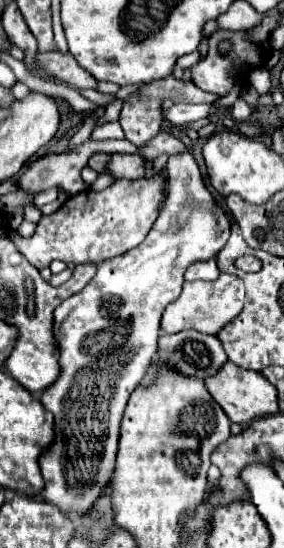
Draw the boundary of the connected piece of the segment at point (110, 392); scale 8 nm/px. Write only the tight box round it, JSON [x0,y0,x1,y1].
[39,151,231,515]

